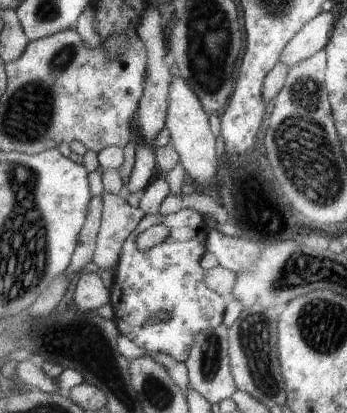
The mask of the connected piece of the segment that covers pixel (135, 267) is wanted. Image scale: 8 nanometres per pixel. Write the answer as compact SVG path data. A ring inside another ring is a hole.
M179 209L173 214L163 216L158 212L155 214L145 214L137 223L132 233L125 237L118 259L114 267L114 277L109 291L109 304L113 308L113 321L121 336L129 339L137 348L143 349L147 354L163 353L171 360L184 363L187 360L187 353L192 343L195 332L201 331L205 327L215 327L221 324L226 298L216 295L213 291L205 288L202 281L204 270L199 266L199 262L206 251L206 236L209 227L205 225L203 217L193 209ZM162 223L169 230L169 235L162 243L142 251L135 246L135 237L153 224ZM159 310L169 313L169 319L156 322L151 325L142 323L147 317Z

